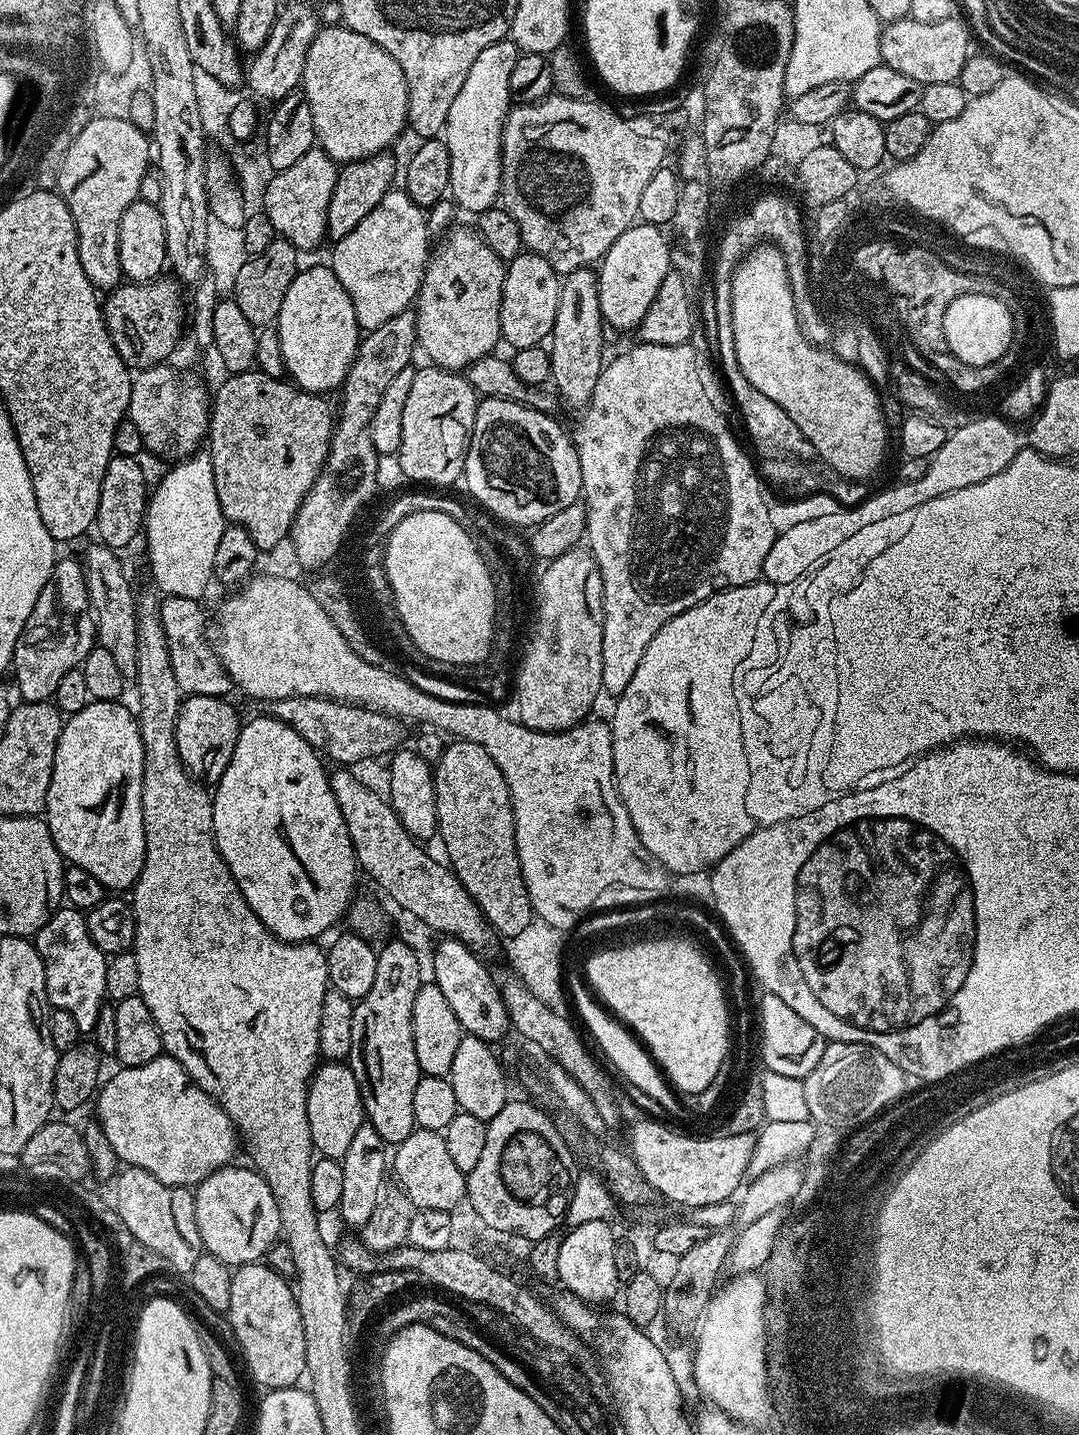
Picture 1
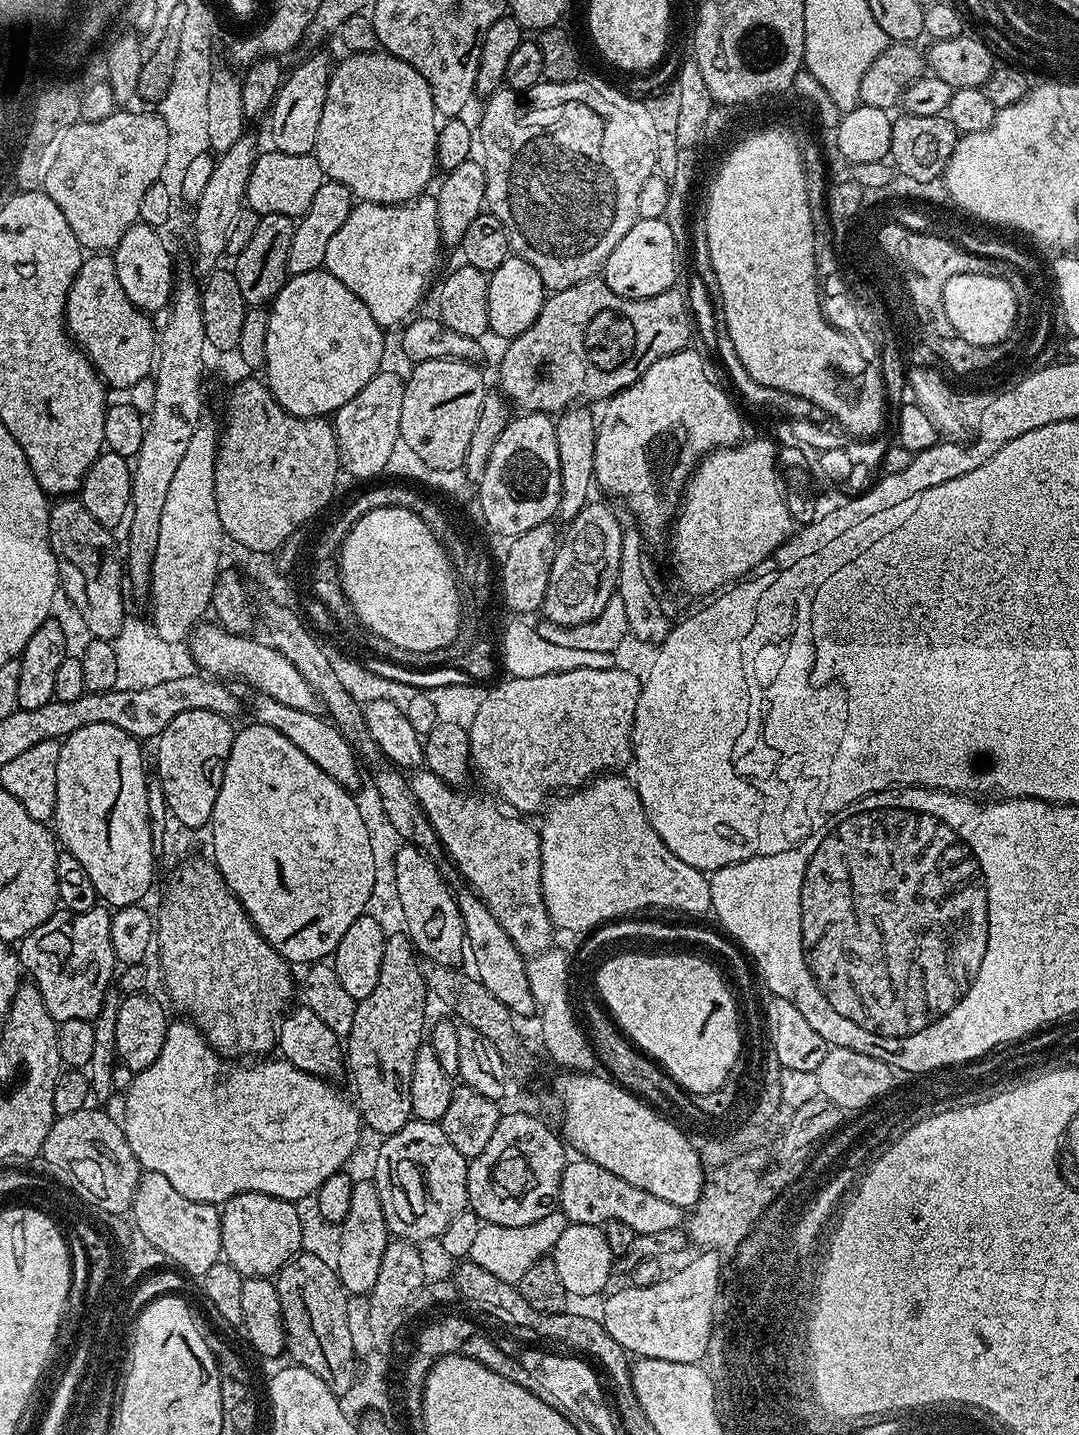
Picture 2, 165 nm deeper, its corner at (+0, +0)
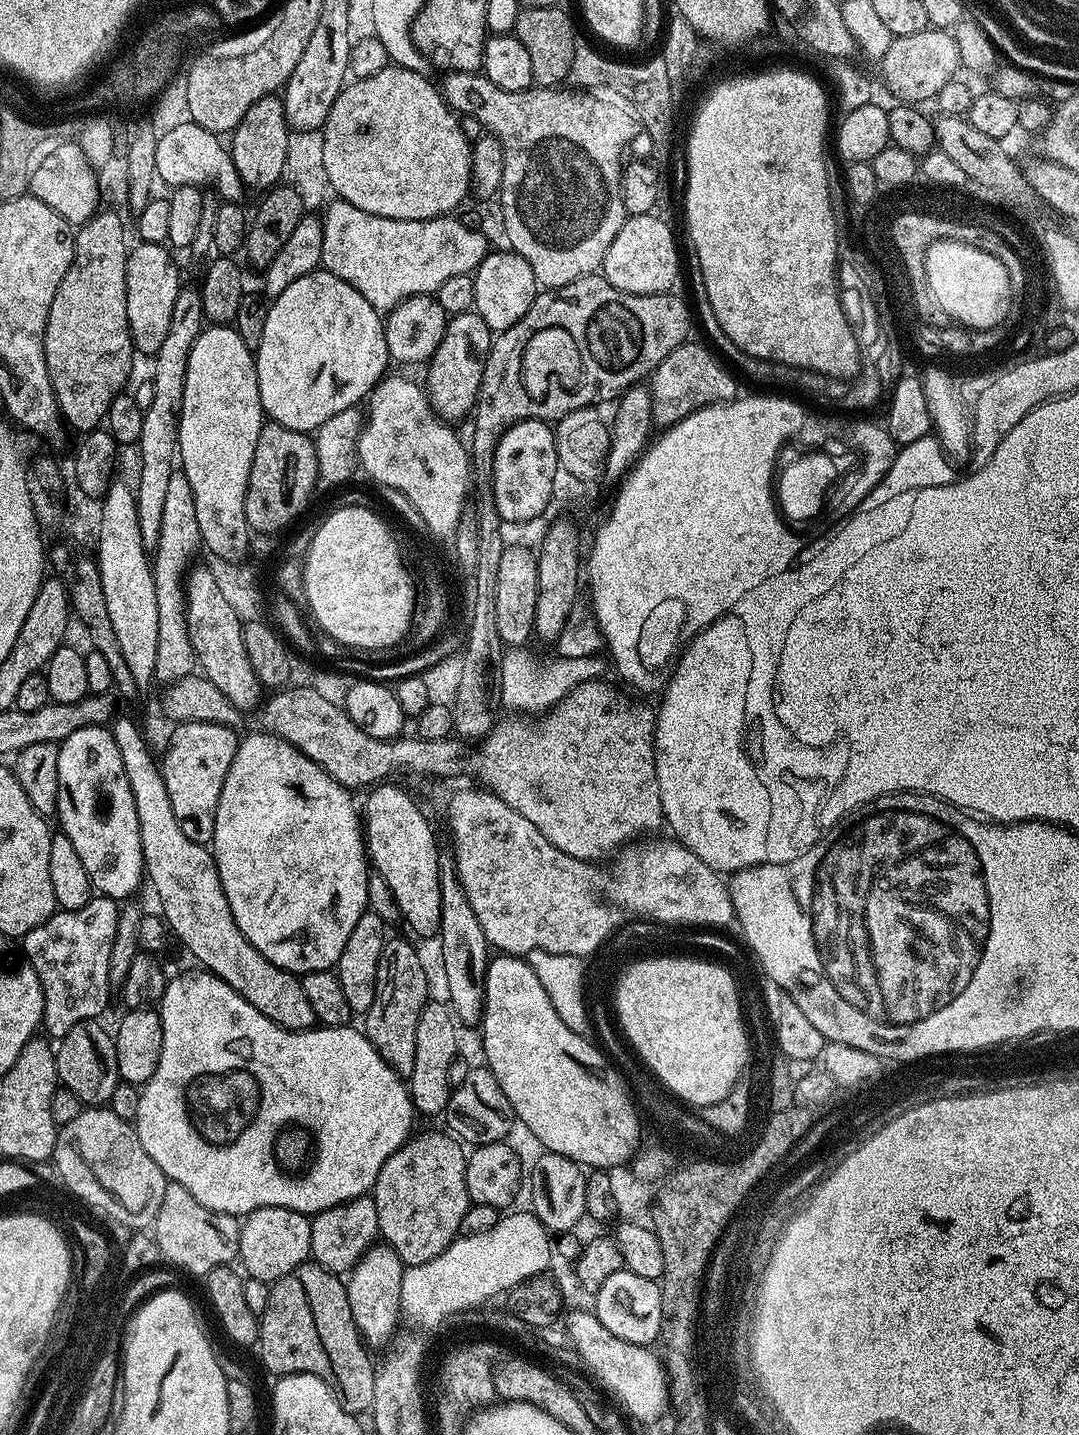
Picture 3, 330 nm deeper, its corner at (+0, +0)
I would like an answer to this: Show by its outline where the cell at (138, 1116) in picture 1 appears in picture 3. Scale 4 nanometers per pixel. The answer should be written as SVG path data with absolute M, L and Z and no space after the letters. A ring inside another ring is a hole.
M207 970L184 972L167 981L164 993L158 1001L158 1011L162 1022L162 1058L158 1058L158 1070L140 1088L138 1112L134 1127L146 1154L158 1162L158 1166L173 1184L186 1186L202 1206L215 1212L225 1212L243 1218L259 1208L278 1206L295 1212L315 1214L330 1206L338 1206L347 1200L367 1196L375 1189L376 1179L386 1166L386 1160L413 1135L412 1123L418 1120L416 1107L412 1104L409 1085L374 1050L374 1046L356 1026L326 1028L317 1026L295 1032L274 1023L262 1010L254 1010L246 998L242 998L222 978Z

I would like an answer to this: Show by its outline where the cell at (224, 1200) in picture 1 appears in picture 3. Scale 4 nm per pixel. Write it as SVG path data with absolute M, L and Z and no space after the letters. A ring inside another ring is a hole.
M270 1206L269 1208L259 1208L249 1212L247 1216L243 1217L240 1225L240 1254L238 1260L239 1263L244 1263L245 1269L243 1268L243 1271L254 1280L265 1282L281 1280L286 1274L293 1272L299 1264L305 1263L309 1259L312 1251L310 1246L311 1229L312 1221L305 1213L295 1212L289 1208Z

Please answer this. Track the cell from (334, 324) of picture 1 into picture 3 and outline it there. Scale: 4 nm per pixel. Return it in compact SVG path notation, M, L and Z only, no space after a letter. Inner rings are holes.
M317 270L298 278L298 282L286 286L286 290L282 290L282 294L275 296L269 303L266 327L262 330L262 342L254 349L254 355L256 357L256 373L258 374L258 394L262 398L265 417L271 423L281 424L290 430L309 434L315 433L316 429L322 426L322 422L326 422L326 418L334 418L334 414L342 414L342 410L357 407L375 388L376 384L384 379L389 371L388 364L390 365L384 320L381 313L376 312L374 306L370 306L370 302L366 302L366 298L362 298L362 294L358 294L358 290L354 290L354 286L350 286L350 282L342 282L342 278L338 278L333 272L323 270Z

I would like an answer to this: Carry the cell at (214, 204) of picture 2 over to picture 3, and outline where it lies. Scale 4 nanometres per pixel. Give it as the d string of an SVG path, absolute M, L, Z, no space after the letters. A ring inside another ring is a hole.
M181 287L174 302L174 318L170 318L170 334L155 354L150 383L154 398L150 406L143 408L142 434L138 441L140 452L140 472L134 479L138 521L142 532L142 542L148 550L155 550L162 534L162 509L166 503L166 493L170 474L178 460L178 426L182 414L182 390L186 390L186 362L190 350L199 338L206 321L202 310L202 298L195 287Z

